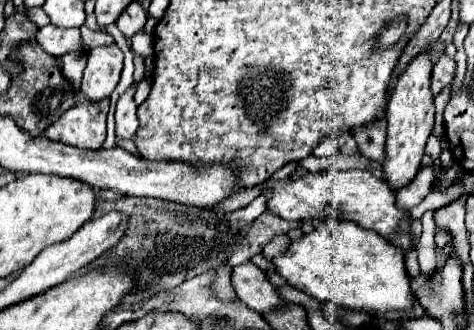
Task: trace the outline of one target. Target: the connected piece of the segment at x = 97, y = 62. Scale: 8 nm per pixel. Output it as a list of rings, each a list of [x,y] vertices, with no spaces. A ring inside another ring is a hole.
[[[116,44],[90,50],[82,76],[82,94],[92,102],[108,98],[120,80],[122,60],[124,54]]]

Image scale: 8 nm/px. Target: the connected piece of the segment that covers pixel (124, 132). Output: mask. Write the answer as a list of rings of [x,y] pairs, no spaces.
[[[132,84],[116,104],[116,136],[118,138],[134,138],[138,130],[138,116],[136,116],[136,102],[134,102],[136,84]]]

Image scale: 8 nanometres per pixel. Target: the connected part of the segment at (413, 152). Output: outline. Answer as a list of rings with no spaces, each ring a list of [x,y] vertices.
[[[424,52],[416,56],[394,84],[394,90],[388,100],[388,110],[386,110],[388,134],[384,146],[386,160],[382,162],[382,172],[392,192],[398,192],[400,188],[408,186],[422,166],[424,146],[434,128],[434,96],[430,92],[430,72],[432,72],[430,54]]]

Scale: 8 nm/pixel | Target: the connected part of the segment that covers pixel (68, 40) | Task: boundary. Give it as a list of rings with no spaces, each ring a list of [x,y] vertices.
[[[48,24],[38,30],[36,40],[52,56],[82,50],[82,38],[78,28],[56,28],[54,24]]]

